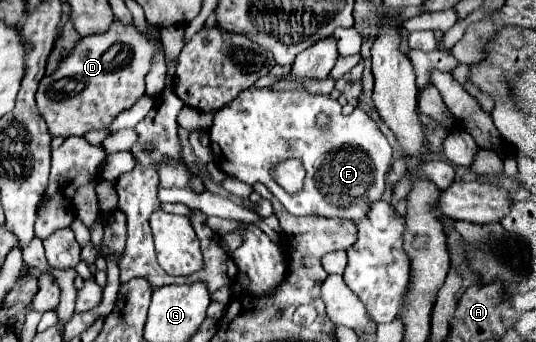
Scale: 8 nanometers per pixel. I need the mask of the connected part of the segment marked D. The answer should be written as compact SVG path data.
M114 20L114 24L110 26L110 32L104 34L96 34L96 36L86 36L82 38L74 52L62 60L60 68L52 74L42 78L40 88L36 92L36 102L38 102L38 110L42 114L42 118L46 120L48 132L50 136L62 136L62 138L70 138L70 136L82 136L88 130L96 130L96 128L108 128L110 122L126 108L130 108L142 94L144 94L144 76L150 70L150 62L152 62L152 54L158 46L162 46L160 42L160 32L158 28L150 28L150 34L154 36L154 40L142 36L134 26L122 26L118 20Z

